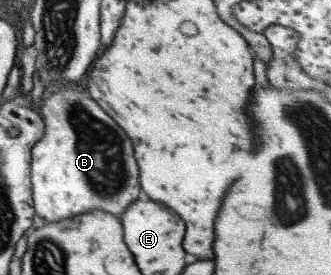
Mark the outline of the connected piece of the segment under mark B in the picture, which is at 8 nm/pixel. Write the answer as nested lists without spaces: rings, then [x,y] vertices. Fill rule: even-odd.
[[[63,83],[41,98],[39,116],[43,120],[43,138],[31,146],[29,178],[34,214],[44,222],[59,222],[91,210],[103,210],[119,218],[137,196],[142,196],[129,138],[85,92],[82,84]]]

